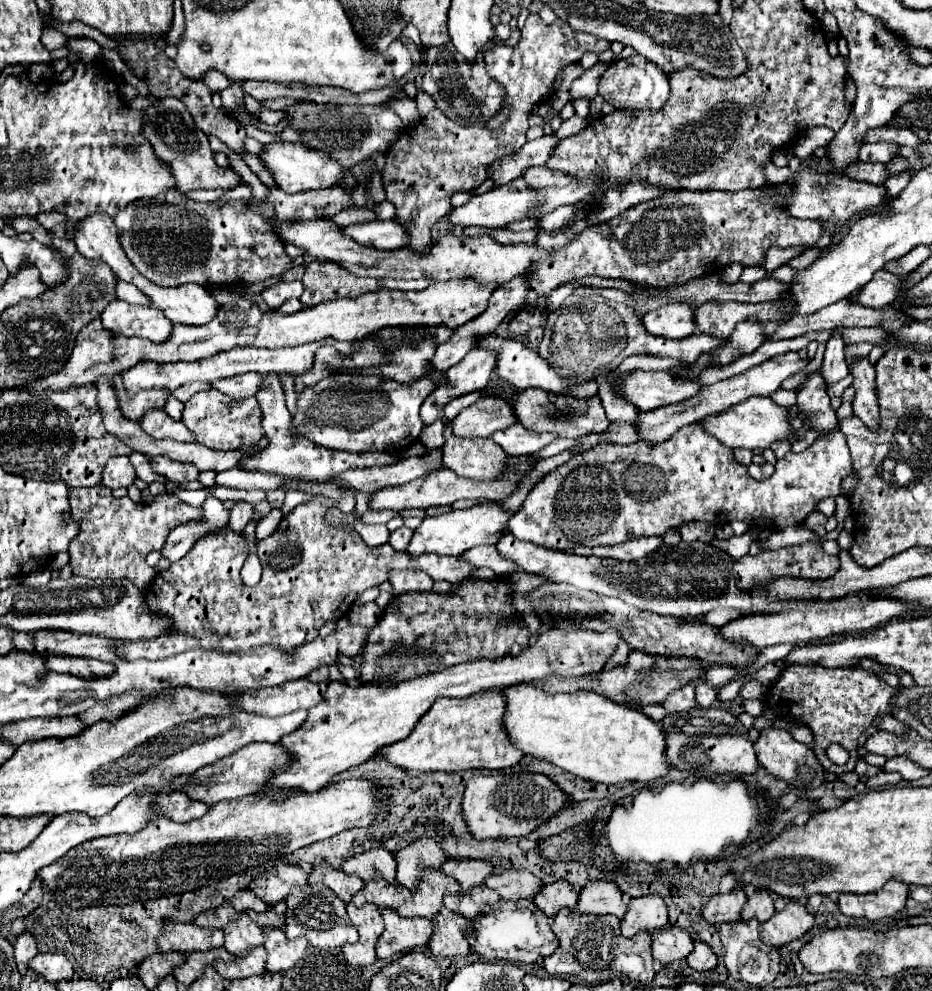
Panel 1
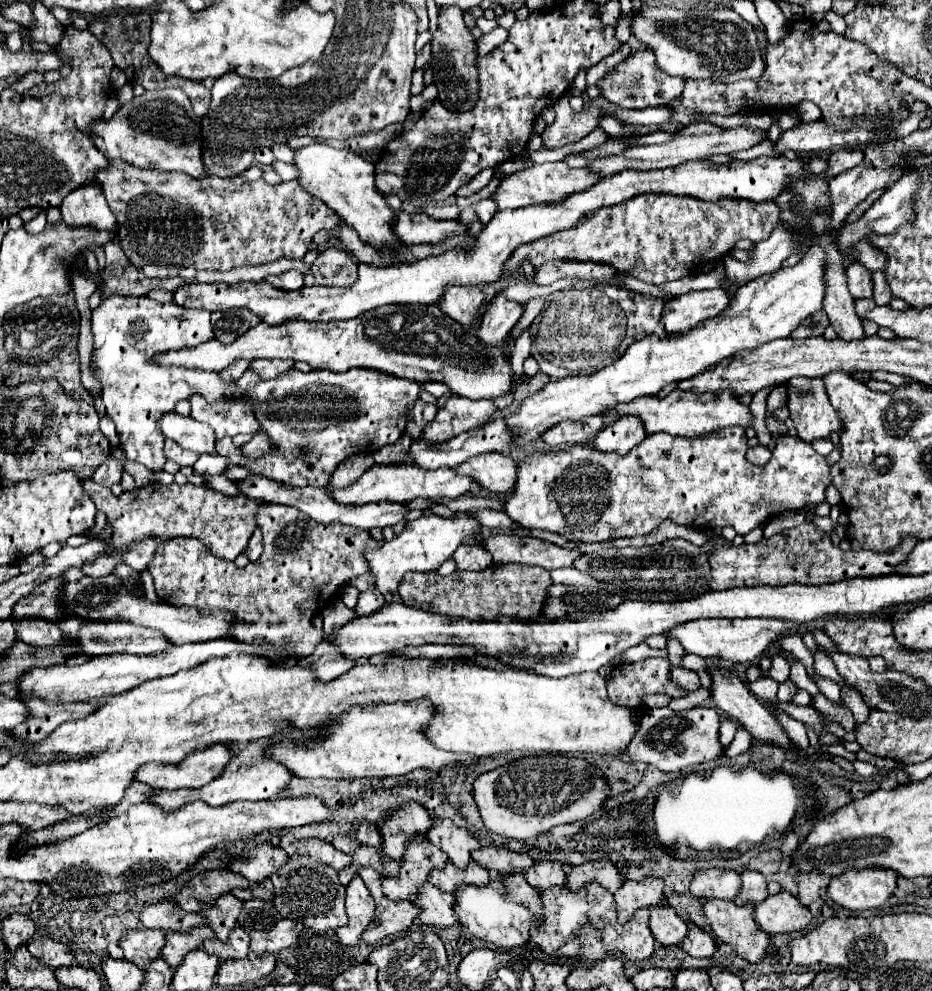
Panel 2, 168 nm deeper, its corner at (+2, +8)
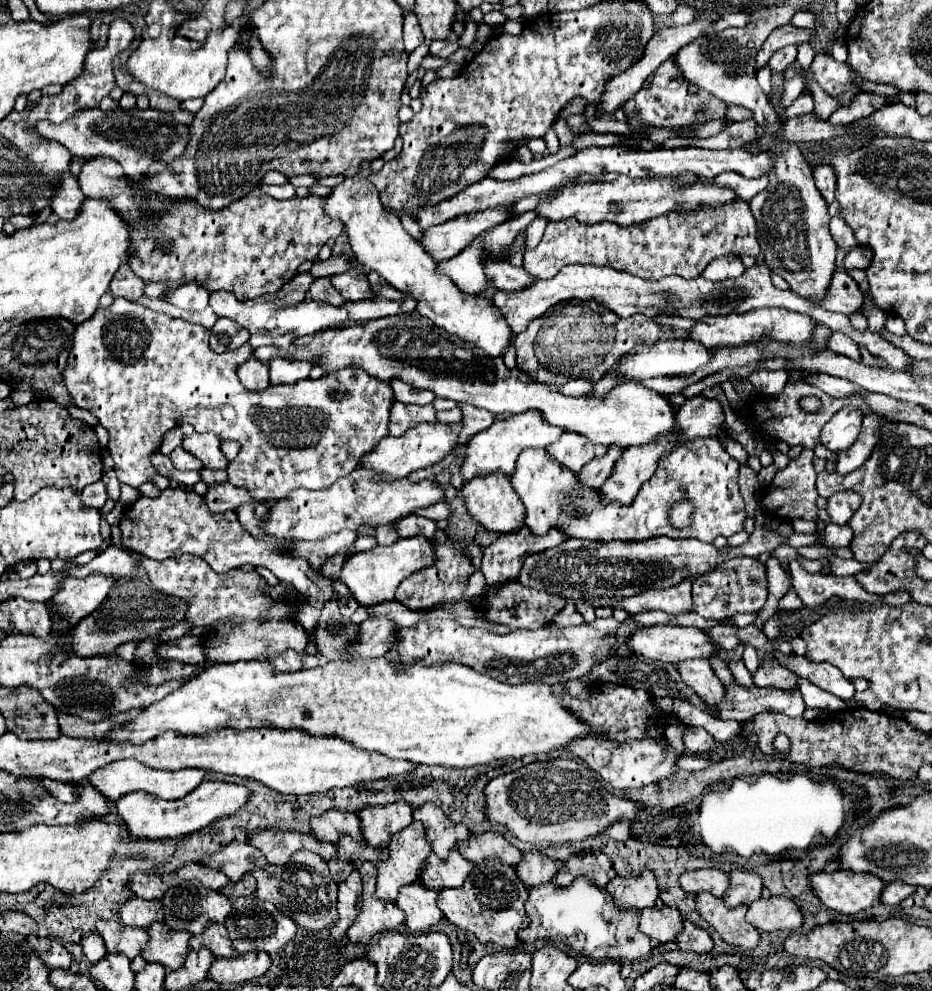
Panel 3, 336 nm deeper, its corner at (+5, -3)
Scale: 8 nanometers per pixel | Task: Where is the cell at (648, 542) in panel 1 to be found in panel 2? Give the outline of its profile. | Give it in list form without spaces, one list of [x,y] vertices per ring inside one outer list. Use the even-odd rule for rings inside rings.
[[[471,510],[469,512],[475,520],[479,520],[483,526],[489,528],[513,528],[515,522],[505,514],[505,512],[495,512],[495,510]]]

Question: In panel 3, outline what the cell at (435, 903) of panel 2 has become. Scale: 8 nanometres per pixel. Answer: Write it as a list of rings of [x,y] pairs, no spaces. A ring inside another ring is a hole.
[[[410,883],[402,887],[396,905],[406,915],[406,927],[412,933],[426,933],[442,919],[438,909],[438,893],[422,887],[422,883]]]

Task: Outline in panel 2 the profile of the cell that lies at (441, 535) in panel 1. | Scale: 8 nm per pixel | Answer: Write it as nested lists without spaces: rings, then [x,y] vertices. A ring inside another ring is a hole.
[[[459,512],[455,518],[439,518],[435,514],[429,514],[429,516],[421,516],[417,520],[407,522],[399,536],[365,552],[369,572],[375,578],[375,588],[385,598],[387,598],[387,594],[397,594],[397,586],[405,572],[437,570],[449,556],[453,556],[457,546],[461,546],[463,538],[477,534],[479,526],[481,524],[475,518],[471,518],[467,512]]]

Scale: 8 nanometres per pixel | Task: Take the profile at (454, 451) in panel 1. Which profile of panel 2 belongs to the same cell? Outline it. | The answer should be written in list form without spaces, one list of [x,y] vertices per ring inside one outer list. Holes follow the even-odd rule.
[[[491,452],[473,456],[457,468],[461,476],[473,478],[479,486],[495,494],[509,494],[515,488],[515,460],[509,454]]]

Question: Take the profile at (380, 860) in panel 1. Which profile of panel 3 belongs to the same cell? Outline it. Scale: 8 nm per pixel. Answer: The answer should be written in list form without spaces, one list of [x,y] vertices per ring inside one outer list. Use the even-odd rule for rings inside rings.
[[[326,811],[326,815],[312,819],[312,831],[320,841],[326,841],[332,845],[338,845],[340,837],[344,835],[350,835],[356,841],[364,839],[358,815],[346,813],[346,811]]]

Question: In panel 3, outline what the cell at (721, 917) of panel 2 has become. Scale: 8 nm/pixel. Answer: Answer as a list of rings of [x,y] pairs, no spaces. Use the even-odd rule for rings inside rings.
[[[706,893],[696,897],[698,915],[704,921],[708,921],[728,945],[736,945],[742,949],[754,949],[760,943],[760,933],[756,931],[756,927],[752,927],[744,919],[746,909],[748,907],[728,909],[722,899],[714,895],[706,895]]]

